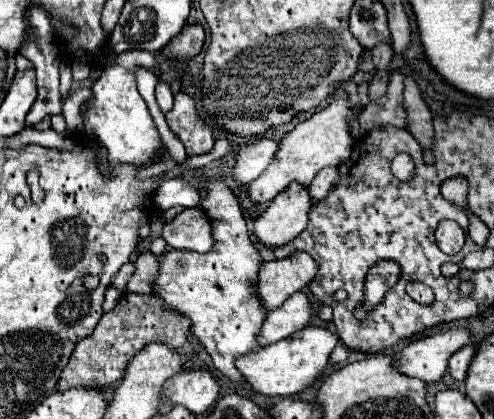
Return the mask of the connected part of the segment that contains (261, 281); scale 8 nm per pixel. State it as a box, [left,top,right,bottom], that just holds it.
[255,253,317,311]

